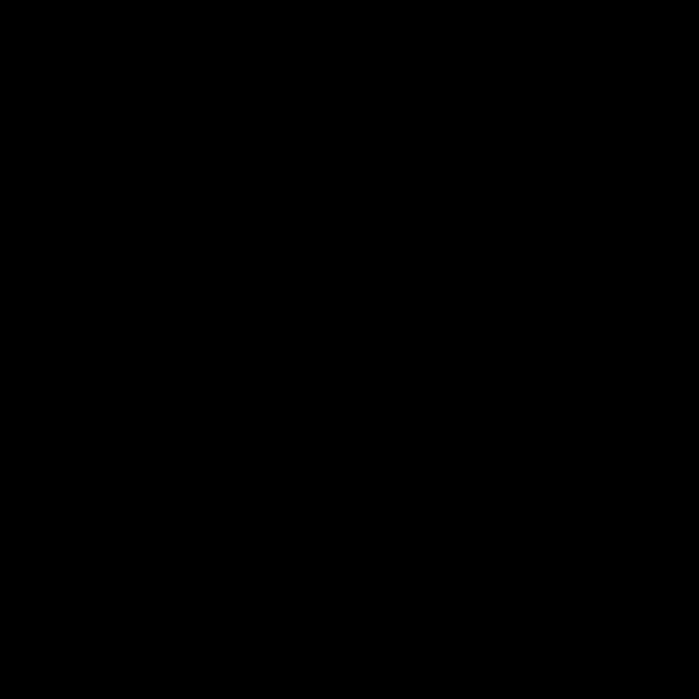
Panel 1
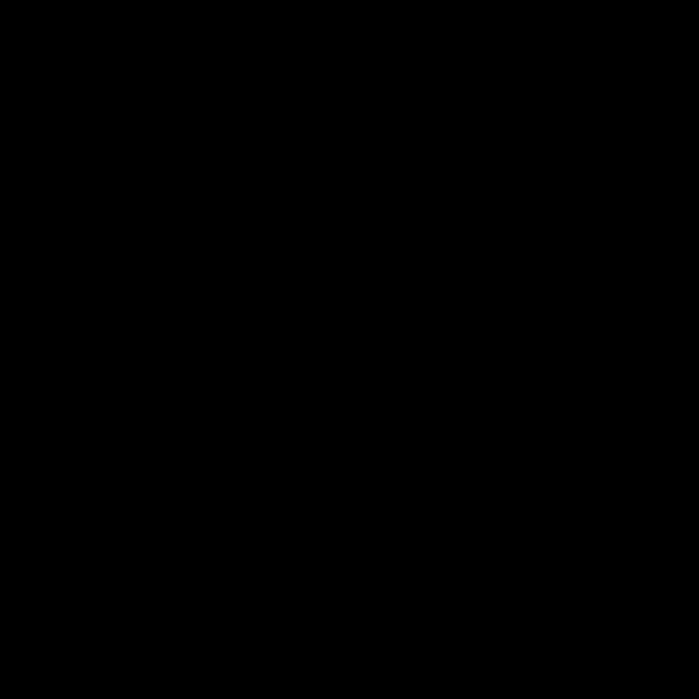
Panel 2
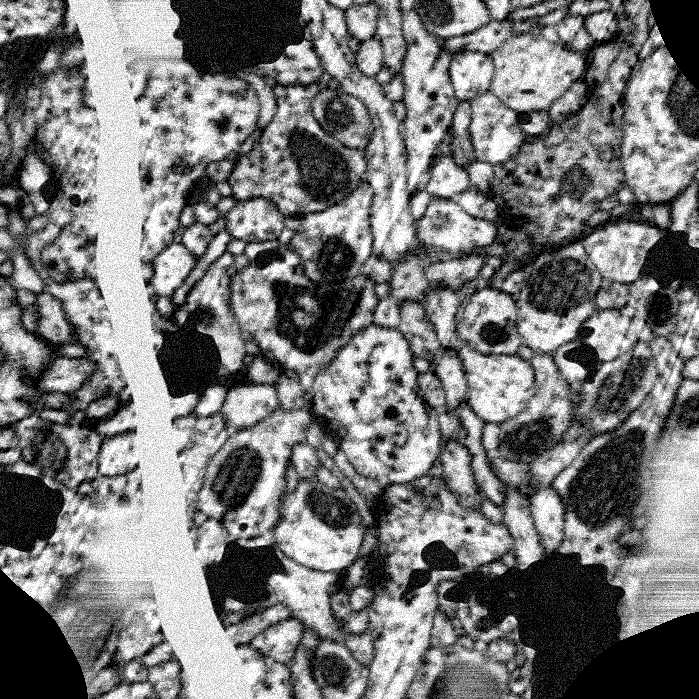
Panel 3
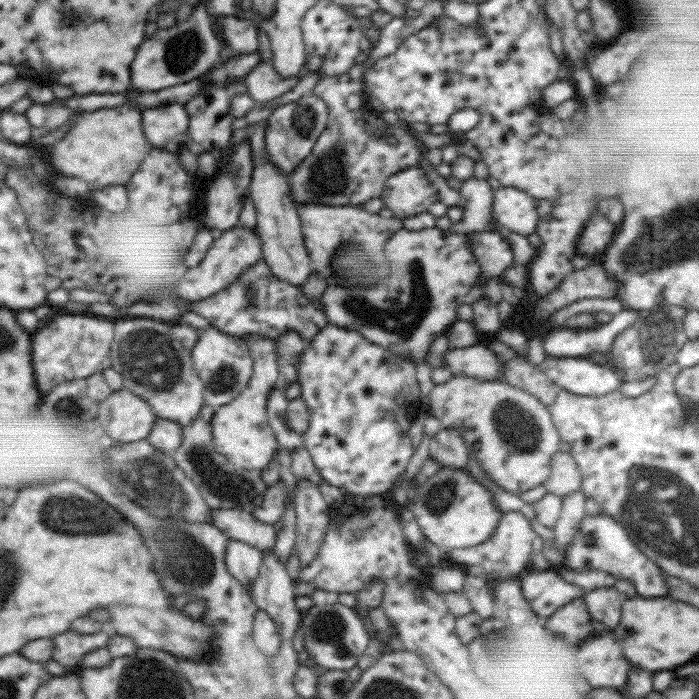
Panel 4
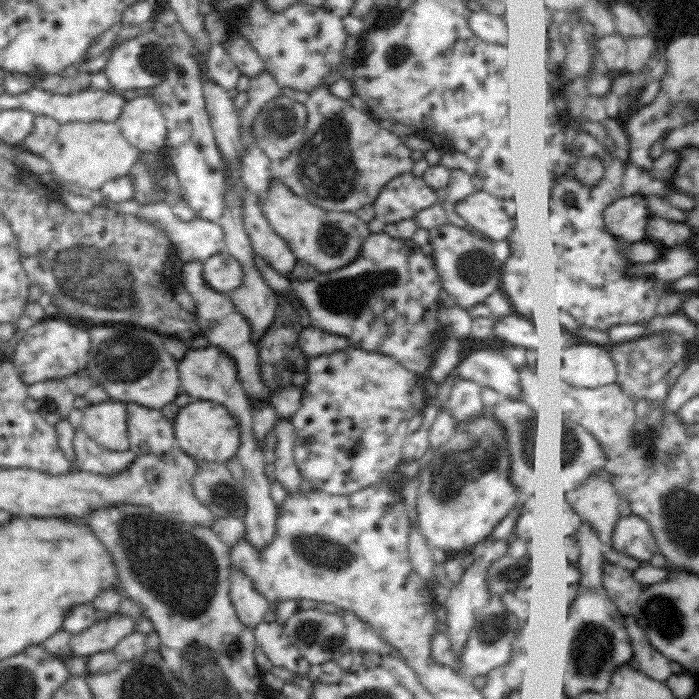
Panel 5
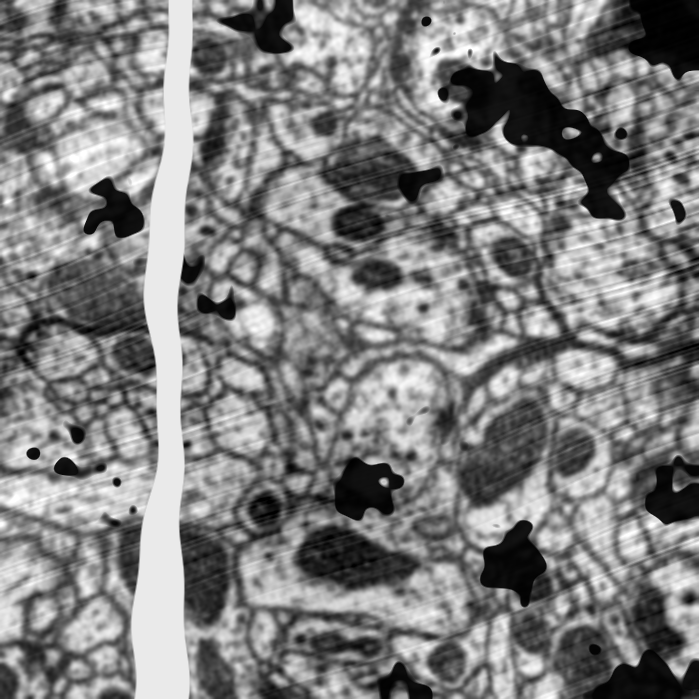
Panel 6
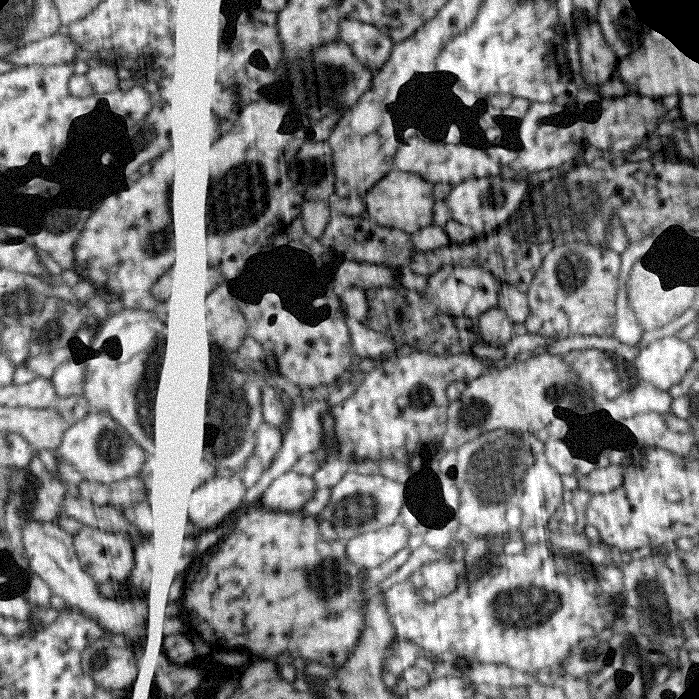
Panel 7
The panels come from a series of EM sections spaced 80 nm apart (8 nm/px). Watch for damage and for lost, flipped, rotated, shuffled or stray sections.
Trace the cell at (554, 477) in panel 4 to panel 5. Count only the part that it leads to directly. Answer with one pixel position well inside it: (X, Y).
(597, 504)

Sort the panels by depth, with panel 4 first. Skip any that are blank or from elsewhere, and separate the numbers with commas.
4, 3, 5, 6, 7

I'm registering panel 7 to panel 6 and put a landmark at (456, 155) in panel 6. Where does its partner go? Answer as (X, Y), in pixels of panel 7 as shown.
(471, 542)

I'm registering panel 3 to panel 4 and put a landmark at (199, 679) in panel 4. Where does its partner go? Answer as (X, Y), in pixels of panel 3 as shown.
(626, 604)

